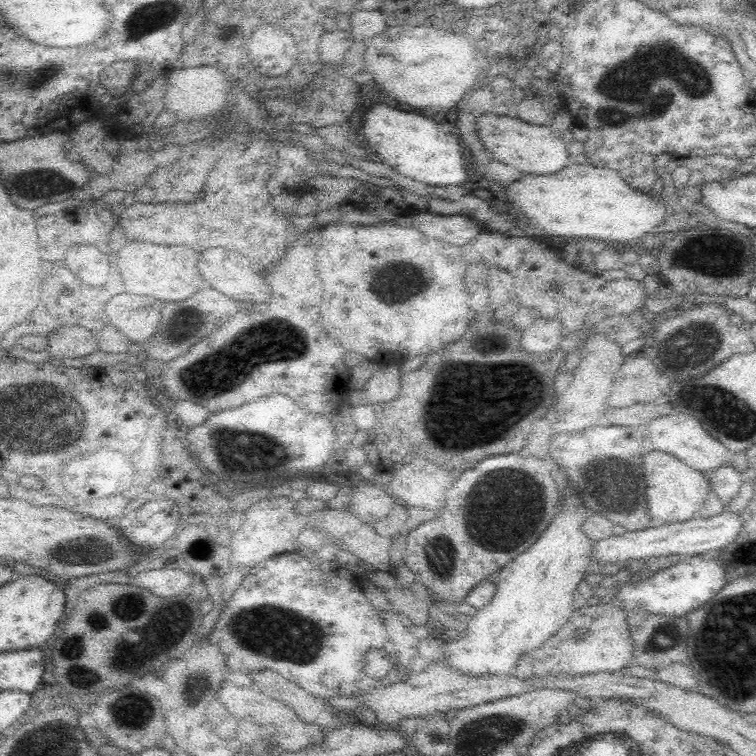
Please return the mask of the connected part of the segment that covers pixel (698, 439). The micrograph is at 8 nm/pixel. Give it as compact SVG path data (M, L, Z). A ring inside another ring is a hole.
M668 414L668 416L660 416L656 420L652 420L648 424L648 434L646 434L648 442L652 444L652 450L662 450L668 452L672 456L676 456L684 462L684 465L700 471L707 475L714 469L720 468L726 464L730 464L734 455L724 449L715 438L708 436L694 418L690 416L680 416L680 414Z

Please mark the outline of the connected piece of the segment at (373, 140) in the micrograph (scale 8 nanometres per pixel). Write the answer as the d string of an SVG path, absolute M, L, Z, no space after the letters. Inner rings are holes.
M374 106L370 108L370 112L364 118L364 143L367 148L371 148L379 157L383 159L384 164L390 164L396 172L414 178L418 182L424 182L426 186L462 186L470 180L470 172L468 172L468 160L462 154L462 146L458 142L456 136L444 134L438 124L430 118L424 118L420 114L412 114L412 112L398 112L390 106Z

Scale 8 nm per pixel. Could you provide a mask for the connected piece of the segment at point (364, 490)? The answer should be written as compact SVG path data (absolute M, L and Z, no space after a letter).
M378 485L362 486L353 489L349 494L348 511L356 514L360 520L374 522L377 519L388 518L394 508L394 499L388 492L379 488Z

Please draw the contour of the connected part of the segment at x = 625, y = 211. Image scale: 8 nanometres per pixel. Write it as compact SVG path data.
M570 164L564 172L554 176L528 175L508 186L508 199L516 207L517 214L534 228L543 232L545 239L554 236L575 236L577 240L596 240L596 242L630 242L650 234L656 226L664 224L669 215L663 199L657 199L632 188L622 175L614 170L592 164Z

